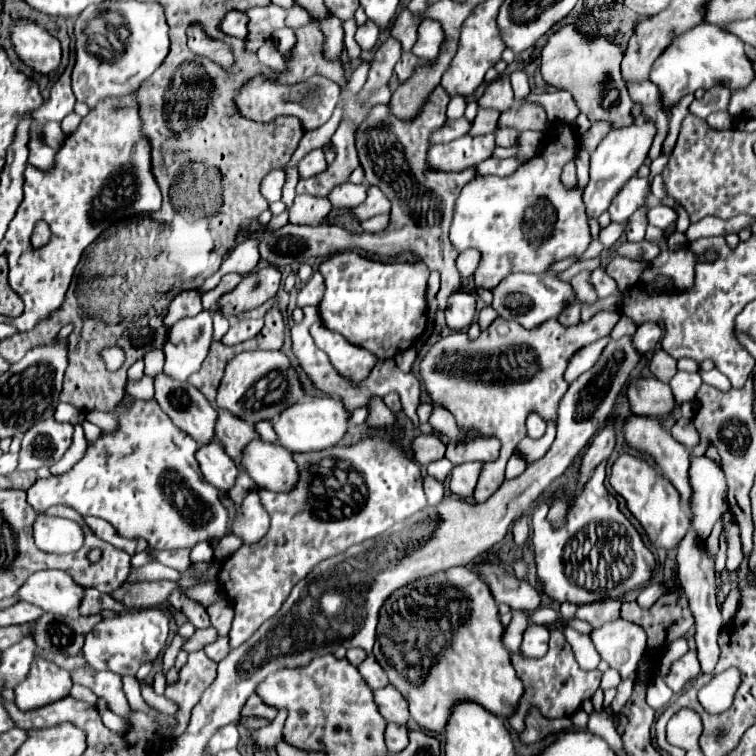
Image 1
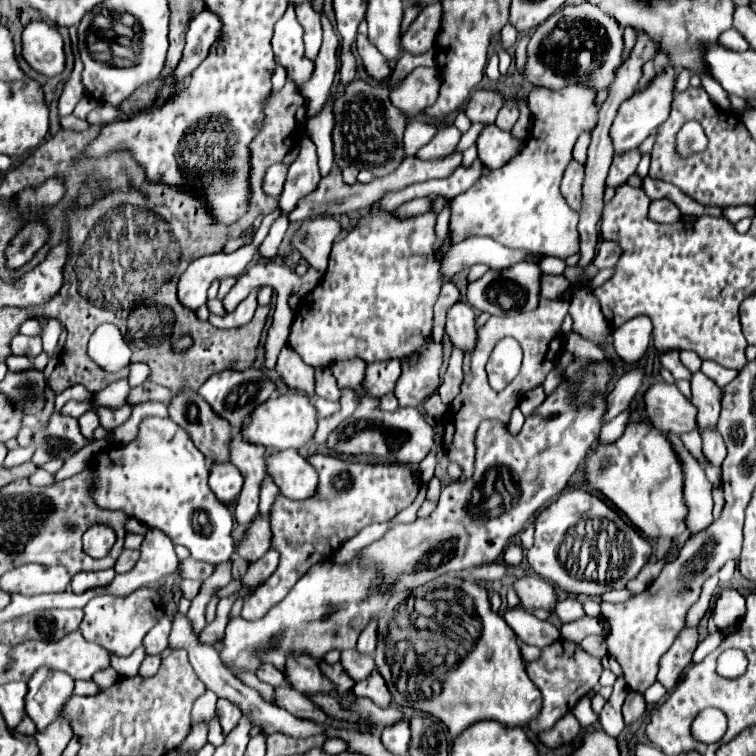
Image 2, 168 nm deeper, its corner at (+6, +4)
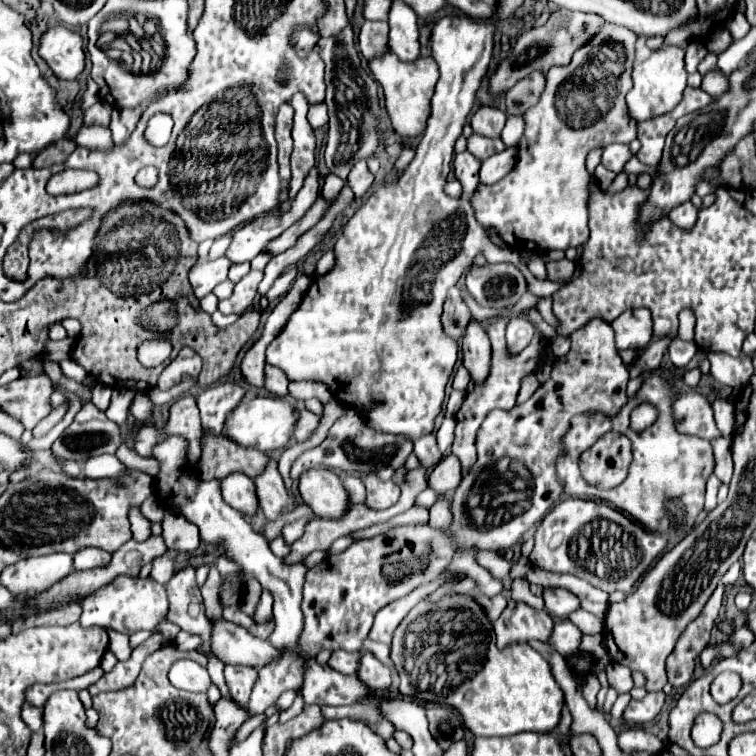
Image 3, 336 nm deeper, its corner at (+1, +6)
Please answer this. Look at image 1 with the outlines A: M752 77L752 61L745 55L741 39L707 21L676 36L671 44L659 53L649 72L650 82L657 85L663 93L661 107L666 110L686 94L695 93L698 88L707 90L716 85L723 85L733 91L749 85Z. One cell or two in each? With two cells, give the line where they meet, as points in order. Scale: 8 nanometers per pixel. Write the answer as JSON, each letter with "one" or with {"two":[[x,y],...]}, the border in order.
{"A":"one"}

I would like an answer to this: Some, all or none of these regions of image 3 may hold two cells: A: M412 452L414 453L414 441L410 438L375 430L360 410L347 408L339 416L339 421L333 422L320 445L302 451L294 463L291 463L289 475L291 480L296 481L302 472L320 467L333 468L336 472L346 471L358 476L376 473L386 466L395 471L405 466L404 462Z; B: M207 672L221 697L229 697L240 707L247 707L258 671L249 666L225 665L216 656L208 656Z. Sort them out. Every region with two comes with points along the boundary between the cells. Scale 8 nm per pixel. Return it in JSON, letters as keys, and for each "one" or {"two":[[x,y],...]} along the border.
{"A":"one","B":{"two":[[225,665],[222,675],[228,688],[228,695]]}}

